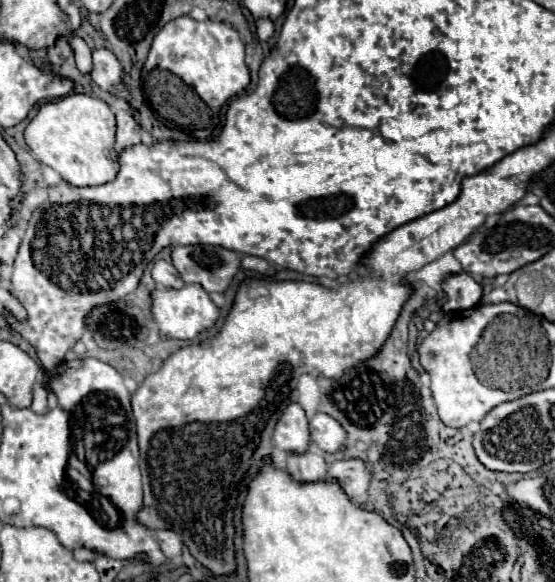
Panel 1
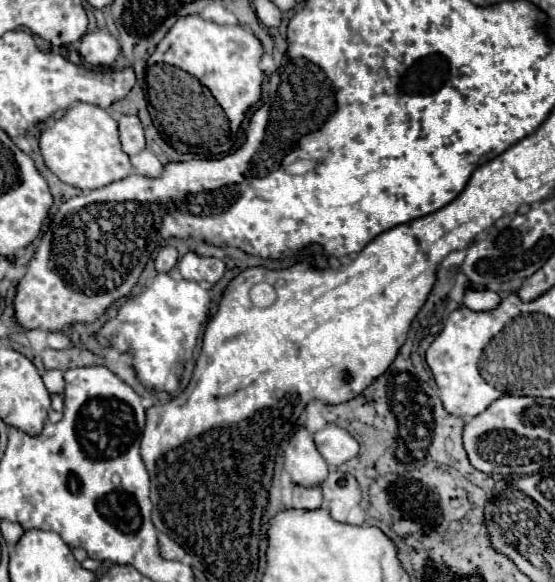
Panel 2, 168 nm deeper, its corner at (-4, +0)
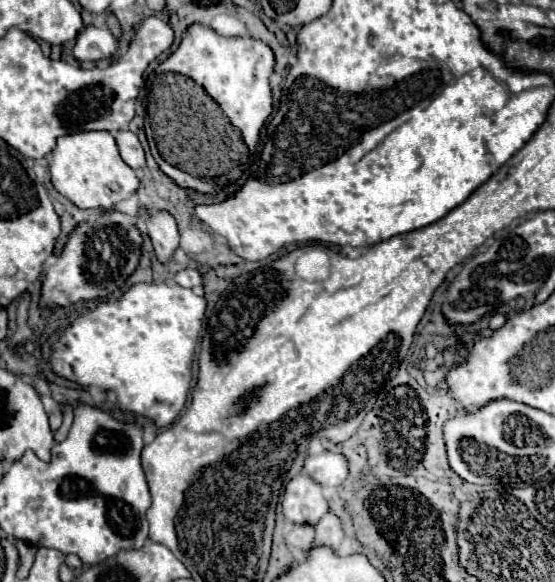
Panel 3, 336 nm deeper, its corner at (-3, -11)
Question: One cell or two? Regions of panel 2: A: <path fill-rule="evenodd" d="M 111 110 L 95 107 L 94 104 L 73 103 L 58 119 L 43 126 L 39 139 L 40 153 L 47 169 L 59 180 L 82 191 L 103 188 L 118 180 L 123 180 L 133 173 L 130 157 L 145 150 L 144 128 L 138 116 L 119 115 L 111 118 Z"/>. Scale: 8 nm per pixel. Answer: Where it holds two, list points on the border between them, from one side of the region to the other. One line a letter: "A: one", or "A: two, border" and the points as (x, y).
A: two, border (117, 118), (119, 143), (121, 149), (129, 157)

